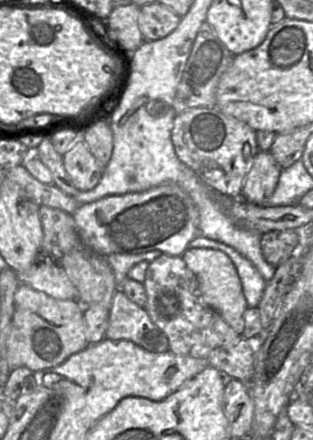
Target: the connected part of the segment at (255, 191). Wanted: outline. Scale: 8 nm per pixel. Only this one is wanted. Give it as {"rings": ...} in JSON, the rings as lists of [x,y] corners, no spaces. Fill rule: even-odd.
{"rings":[[[259,151],[244,180],[241,197],[248,203],[265,206],[276,189],[282,170],[269,151]]]}

